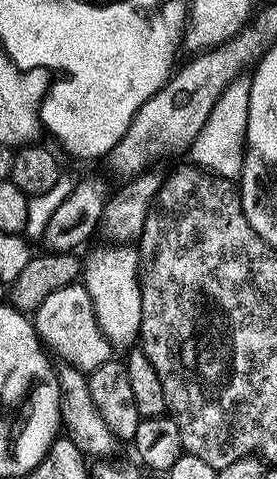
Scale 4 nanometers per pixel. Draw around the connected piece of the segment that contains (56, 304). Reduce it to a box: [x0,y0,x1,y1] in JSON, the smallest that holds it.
[32,285,111,372]

